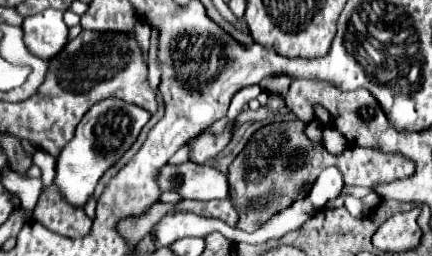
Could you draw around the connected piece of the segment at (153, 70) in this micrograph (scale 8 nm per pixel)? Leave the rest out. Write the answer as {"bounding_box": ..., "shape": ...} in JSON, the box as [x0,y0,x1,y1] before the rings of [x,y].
{"bounding_box":[148,41,160,91],"shape":[[[154,41],[150,45],[150,57],[148,57],[148,83],[150,87],[156,91],[158,89],[158,83],[160,83],[160,71],[158,71],[158,65],[156,65],[156,51],[154,51]]]}

